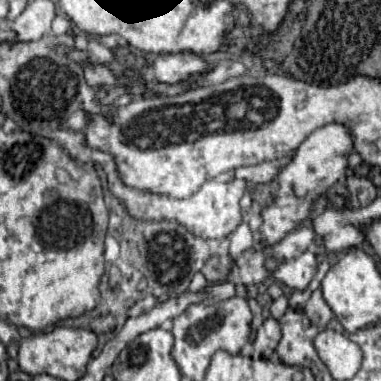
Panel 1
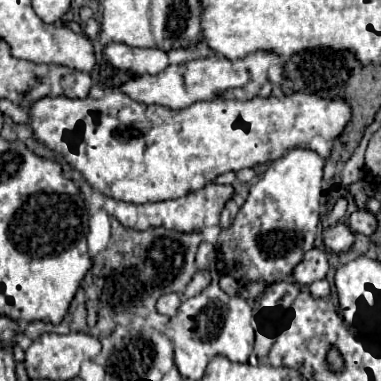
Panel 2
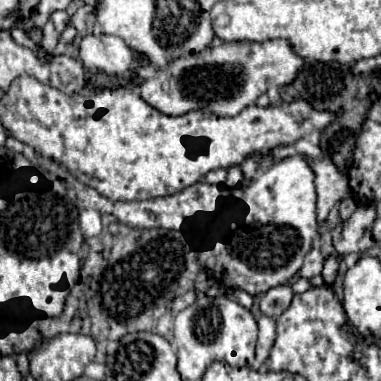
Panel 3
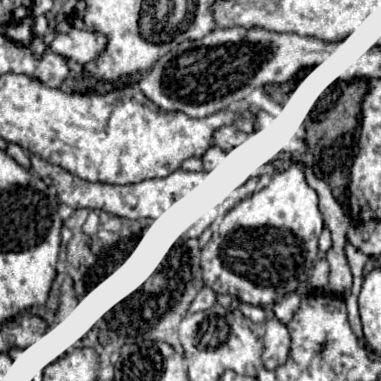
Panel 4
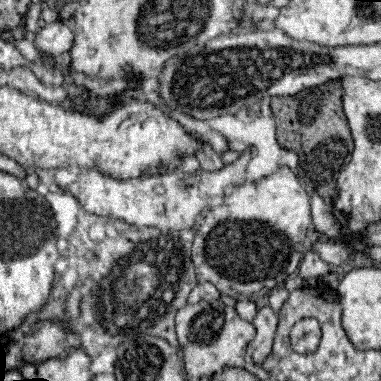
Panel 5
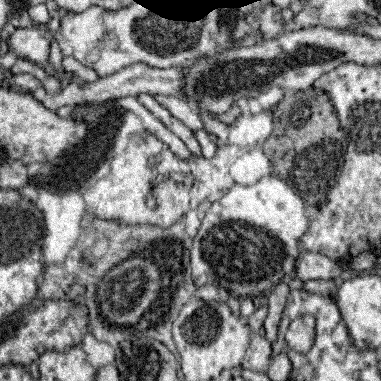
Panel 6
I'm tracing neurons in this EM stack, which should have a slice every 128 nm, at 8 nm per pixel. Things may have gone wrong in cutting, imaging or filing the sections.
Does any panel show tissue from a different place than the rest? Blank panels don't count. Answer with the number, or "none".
none

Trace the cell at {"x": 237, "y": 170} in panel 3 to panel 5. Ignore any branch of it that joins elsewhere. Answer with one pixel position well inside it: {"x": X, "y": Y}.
{"x": 210, "y": 160}

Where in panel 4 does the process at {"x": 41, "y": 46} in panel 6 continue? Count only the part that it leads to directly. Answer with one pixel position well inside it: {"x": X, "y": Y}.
{"x": 83, "y": 46}

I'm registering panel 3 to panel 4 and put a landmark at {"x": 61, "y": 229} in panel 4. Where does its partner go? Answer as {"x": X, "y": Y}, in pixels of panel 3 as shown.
{"x": 71, "y": 238}

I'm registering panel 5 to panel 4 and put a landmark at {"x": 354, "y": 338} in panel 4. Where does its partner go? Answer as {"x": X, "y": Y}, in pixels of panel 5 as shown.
{"x": 340, "y": 329}

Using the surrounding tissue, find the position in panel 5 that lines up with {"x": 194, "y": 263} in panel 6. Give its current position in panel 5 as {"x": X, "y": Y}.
{"x": 195, "y": 266}

